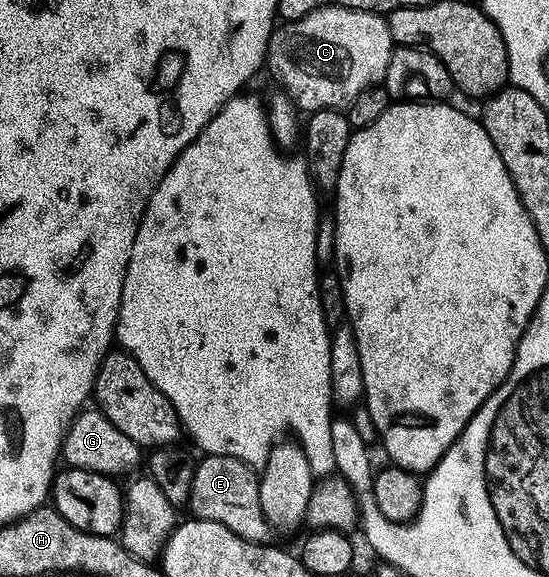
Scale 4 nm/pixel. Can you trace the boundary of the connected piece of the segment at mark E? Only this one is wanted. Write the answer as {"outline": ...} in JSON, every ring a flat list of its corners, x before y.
{"outline":[[222,455,201,456,196,461,188,505,196,512,193,514,199,520,222,523,230,527,230,531,234,531,234,535,242,539,261,543,269,540,270,526,264,520,257,474,246,463,238,459]]}

